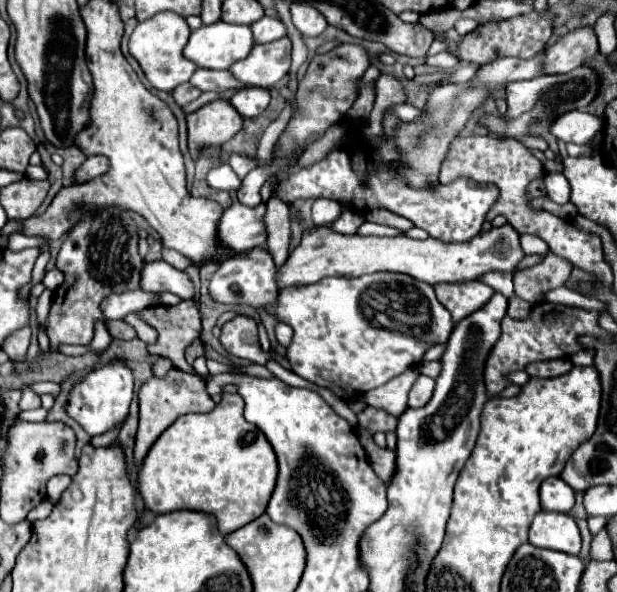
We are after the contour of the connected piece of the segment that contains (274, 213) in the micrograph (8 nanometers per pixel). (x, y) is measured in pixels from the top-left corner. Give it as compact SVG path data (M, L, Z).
M273 184L273 193L267 201L267 211L263 217L263 223L267 227L267 247L275 259L275 265L281 267L289 255L289 241L291 241L291 229L289 229L289 205L277 199L275 195L278 184Z

